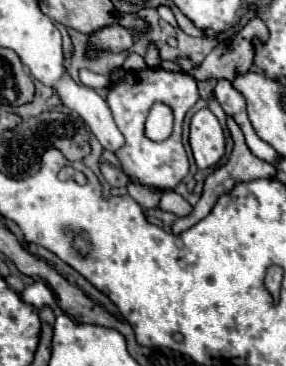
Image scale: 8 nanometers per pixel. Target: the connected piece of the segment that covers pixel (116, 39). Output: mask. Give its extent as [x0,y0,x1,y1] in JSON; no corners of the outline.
[88,24,134,56]

